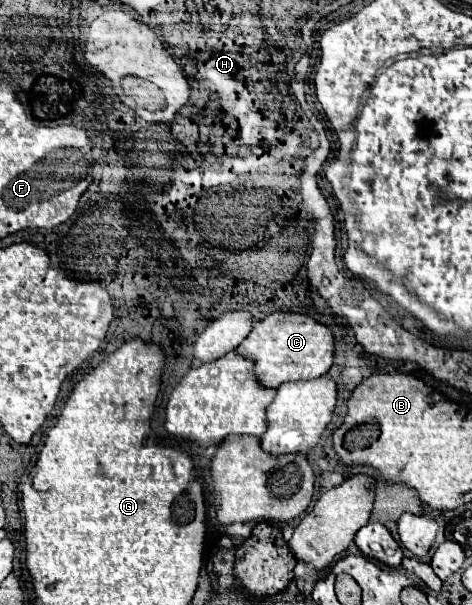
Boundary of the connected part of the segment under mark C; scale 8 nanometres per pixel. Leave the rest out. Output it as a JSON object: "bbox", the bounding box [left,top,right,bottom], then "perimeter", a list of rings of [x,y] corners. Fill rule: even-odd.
{"bbox":[236,312,334,388],"perimeter":[[[276,312],[256,322],[252,332],[236,348],[238,354],[250,356],[256,364],[256,378],[266,388],[278,388],[290,380],[306,380],[324,376],[334,360],[332,330],[310,316],[296,312]]]}

